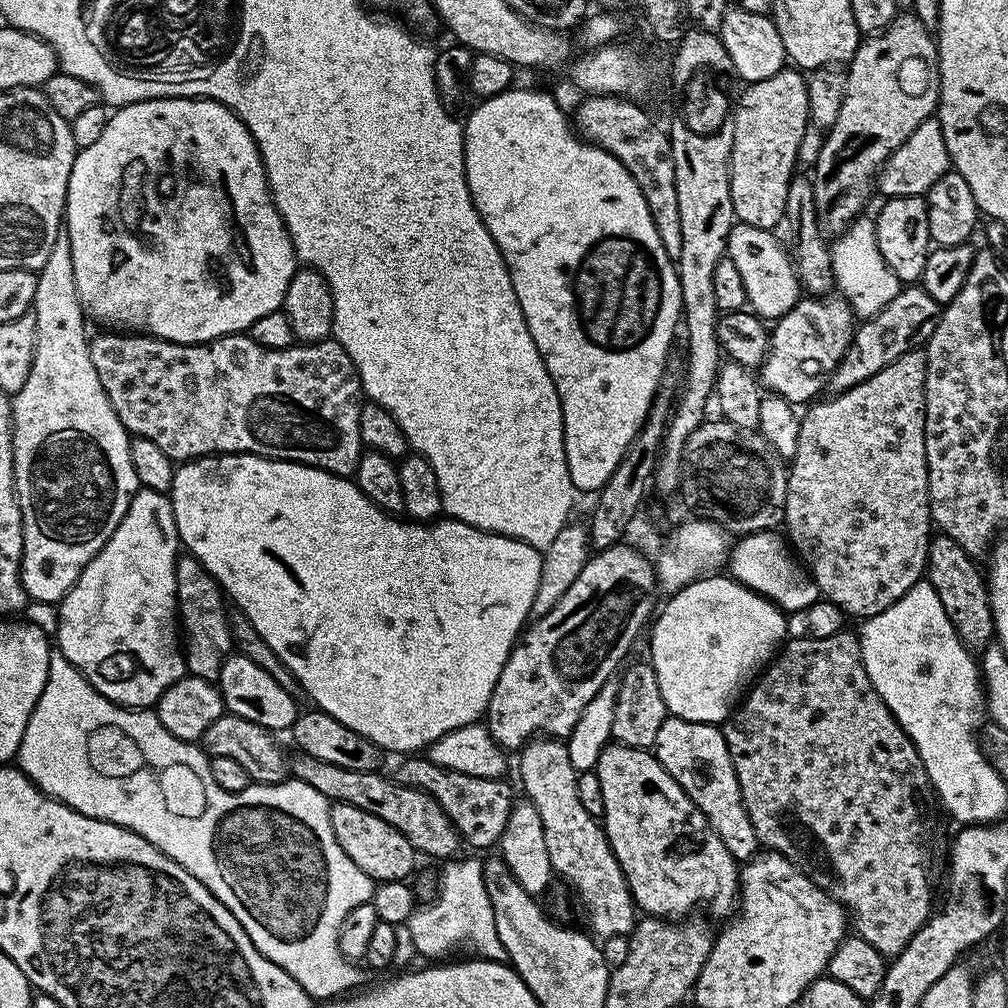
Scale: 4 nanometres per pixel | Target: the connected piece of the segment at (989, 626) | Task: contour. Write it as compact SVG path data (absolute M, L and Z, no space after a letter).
M936 534L928 541L926 579L934 586L934 594L942 601L954 630L969 652L980 654L983 648L993 647L996 640L996 623L992 617L992 603L988 597L985 573L977 561L954 538Z

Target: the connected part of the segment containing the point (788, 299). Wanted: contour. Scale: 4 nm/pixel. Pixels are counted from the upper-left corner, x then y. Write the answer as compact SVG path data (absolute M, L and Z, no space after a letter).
M739 222L733 224L728 239L726 258L734 262L738 274L742 274L742 286L746 286L751 311L768 322L775 322L794 307L802 296L802 283L794 267L789 249L776 241L775 231Z

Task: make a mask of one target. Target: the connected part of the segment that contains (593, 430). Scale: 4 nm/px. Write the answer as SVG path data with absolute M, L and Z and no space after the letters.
M513 86L507 92L492 96L488 100L480 100L477 108L473 107L463 121L464 129L464 165L466 166L466 182L472 195L474 206L486 226L490 230L490 238L498 246L502 258L508 267L510 282L514 286L514 294L518 298L518 306L522 306L522 314L526 318L526 326L530 330L530 338L534 338L534 346L538 346L538 354L542 354L542 362L554 382L554 390L560 395L562 418L564 419L564 449L566 462L570 470L573 489L584 492L599 493L604 484L617 470L627 448L639 434L640 428L651 410L652 400L659 390L664 376L664 363L668 360L668 351L672 348L672 335L682 320L680 306L680 275L676 272L673 257L666 254L662 246L662 238L658 238L658 230L652 221L650 210L646 206L646 198L634 182L634 178L606 150L589 144L574 131L573 121L560 109L560 104L548 92L535 92L532 88Z

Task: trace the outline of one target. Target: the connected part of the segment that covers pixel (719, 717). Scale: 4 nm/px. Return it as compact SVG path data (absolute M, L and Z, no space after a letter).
M705 575L667 597L668 605L659 609L651 625L650 657L669 713L690 722L717 726L732 715L746 686L777 655L788 628L785 613L772 601L750 591L731 575L720 575Z

